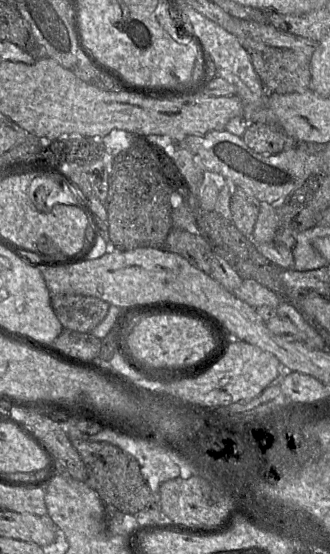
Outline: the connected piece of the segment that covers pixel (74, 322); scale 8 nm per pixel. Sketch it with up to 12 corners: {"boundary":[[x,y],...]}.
{"boundary":[[51,294],[64,329],[91,333],[110,306],[96,297]]}

